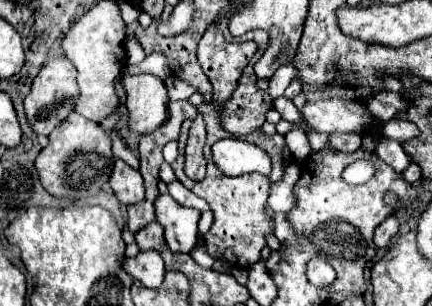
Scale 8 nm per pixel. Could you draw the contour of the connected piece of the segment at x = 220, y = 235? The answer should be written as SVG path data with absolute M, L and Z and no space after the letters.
M201 105L199 107L199 113L203 115L205 123L207 123L207 143L203 147L203 155L207 159L207 175L203 181L193 181L193 179L187 179L187 175L183 173L183 157L179 155L179 159L173 163L173 171L177 175L177 179L187 187L191 189L195 195L203 197L213 215L215 215L215 221L211 225L211 229L207 231L207 239L203 237L203 243L205 243L205 249L209 255L213 255L215 259L219 261L225 261L233 267L251 267L253 263L259 261L261 257L261 251L263 247L267 247L267 241L265 237L273 235L275 231L275 223L271 221L271 217L265 213L265 207L267 207L267 199L269 199L269 191L271 191L271 185L277 183L279 179L283 179L283 173L287 169L289 163L293 163L293 155L291 151L287 149L285 145L285 139L283 135L275 133L275 135L267 135L263 131L255 131L255 133L249 133L245 135L243 139L249 141L249 143L255 143L257 147L265 149L267 155L271 157L273 161L273 171L269 177L265 175L259 175L259 173L251 173L251 175L241 175L241 177L225 177L219 173L219 169L215 167L215 163L211 161L211 145L223 137L227 137L227 133L223 131L223 127L219 125L219 113L217 113L217 107L215 105Z

